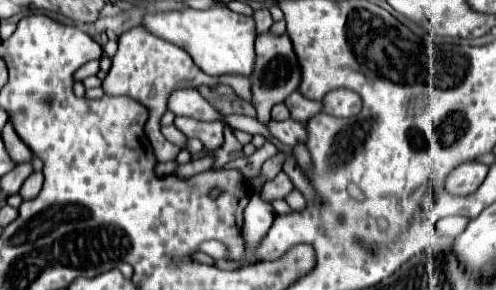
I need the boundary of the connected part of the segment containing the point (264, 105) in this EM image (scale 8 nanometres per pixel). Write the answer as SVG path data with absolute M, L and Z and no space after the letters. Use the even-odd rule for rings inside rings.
M271 31L267 33L259 33L257 41L255 41L255 53L257 53L257 61L255 61L255 73L251 77L253 83L253 97L255 97L255 109L257 109L257 119L267 125L271 121L271 107L275 103L285 101L293 91L299 89L301 85L301 65L299 59L295 55L293 43L289 39L289 35L273 35Z

